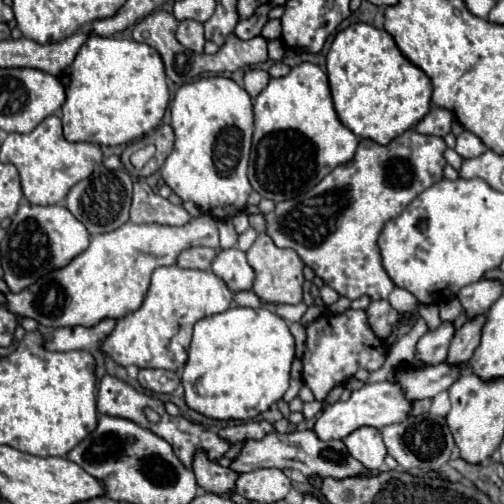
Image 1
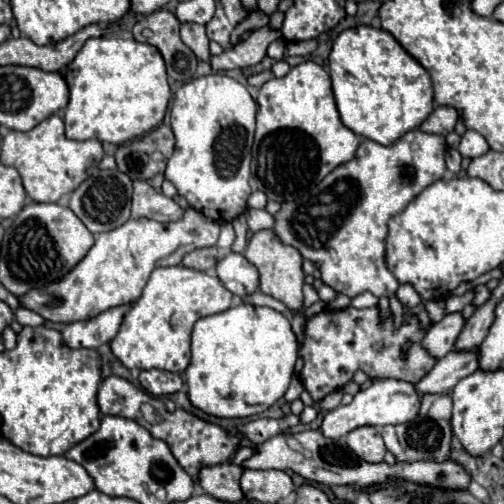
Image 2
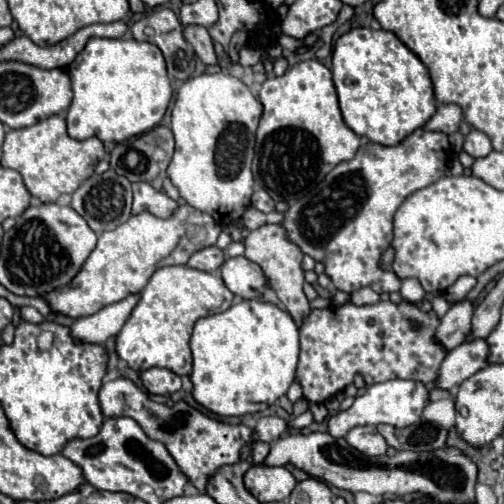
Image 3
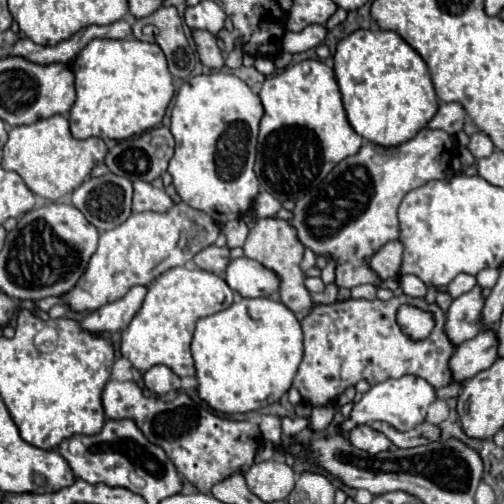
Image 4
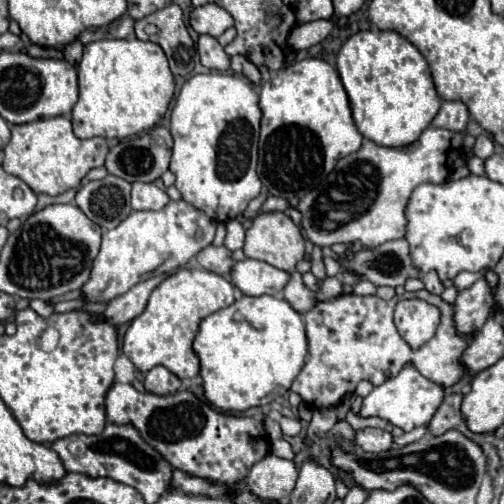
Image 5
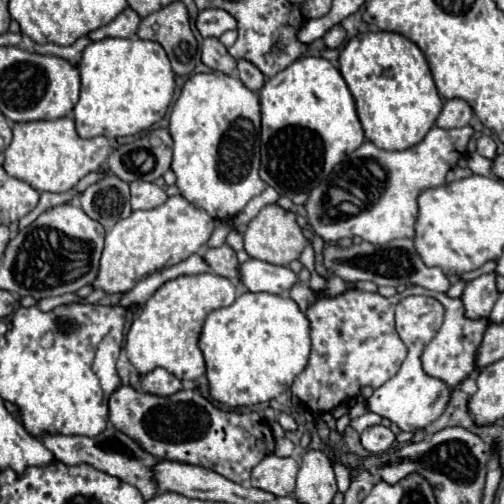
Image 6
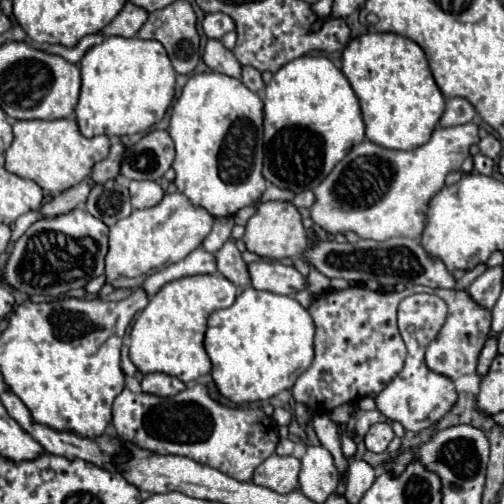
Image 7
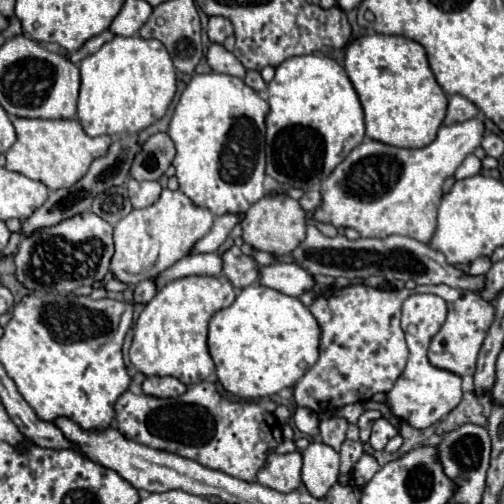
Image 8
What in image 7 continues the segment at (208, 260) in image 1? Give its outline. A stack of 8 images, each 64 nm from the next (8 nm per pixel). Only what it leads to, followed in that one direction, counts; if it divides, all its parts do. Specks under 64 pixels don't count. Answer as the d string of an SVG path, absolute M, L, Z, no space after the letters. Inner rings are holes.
M228 240L216 254L216 266L218 266L218 272L228 278L232 284L236 286L248 286L248 268L246 264L242 262L240 258L240 252L238 248L234 246L232 240Z

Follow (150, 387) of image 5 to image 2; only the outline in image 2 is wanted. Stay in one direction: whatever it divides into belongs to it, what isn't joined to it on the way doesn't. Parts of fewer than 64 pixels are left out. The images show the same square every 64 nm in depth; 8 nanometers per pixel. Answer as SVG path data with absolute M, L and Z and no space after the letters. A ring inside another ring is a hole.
M142 370L140 372L140 384L144 390L148 390L154 396L162 394L174 394L182 388L184 380L176 372L166 372L166 370Z

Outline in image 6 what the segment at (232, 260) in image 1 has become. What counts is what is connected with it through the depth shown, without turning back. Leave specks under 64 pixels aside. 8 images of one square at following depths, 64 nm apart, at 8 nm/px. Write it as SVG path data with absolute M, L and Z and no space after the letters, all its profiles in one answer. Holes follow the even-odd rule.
M254 258L240 264L238 278L248 292L270 292L278 296L288 296L288 290L298 280L288 266L274 266Z

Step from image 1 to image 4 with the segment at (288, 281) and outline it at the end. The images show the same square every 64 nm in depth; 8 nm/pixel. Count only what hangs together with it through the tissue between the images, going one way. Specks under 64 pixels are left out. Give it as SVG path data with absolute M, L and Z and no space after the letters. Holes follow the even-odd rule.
M260 218L256 222L256 226L250 230L246 244L242 246L246 258L252 258L256 262L260 262L262 266L266 266L268 270L272 270L278 278L280 278L280 300L294 312L294 316L298 320L302 320L304 316L310 314L310 310L314 308L310 292L304 292L304 272L300 270L300 260L304 254L304 246L296 240L296 230L286 222L286 220L276 220L276 218Z

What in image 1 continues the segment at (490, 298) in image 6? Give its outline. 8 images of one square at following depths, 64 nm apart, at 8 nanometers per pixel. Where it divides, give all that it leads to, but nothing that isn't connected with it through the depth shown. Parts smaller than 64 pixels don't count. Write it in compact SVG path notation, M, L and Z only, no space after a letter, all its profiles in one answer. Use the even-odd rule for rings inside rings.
M442 322L440 328L436 328L434 332L426 332L418 340L414 358L418 362L422 362L424 366L442 364L446 360L446 352L448 352L448 344L450 344L452 336L454 336L452 324L450 322Z

